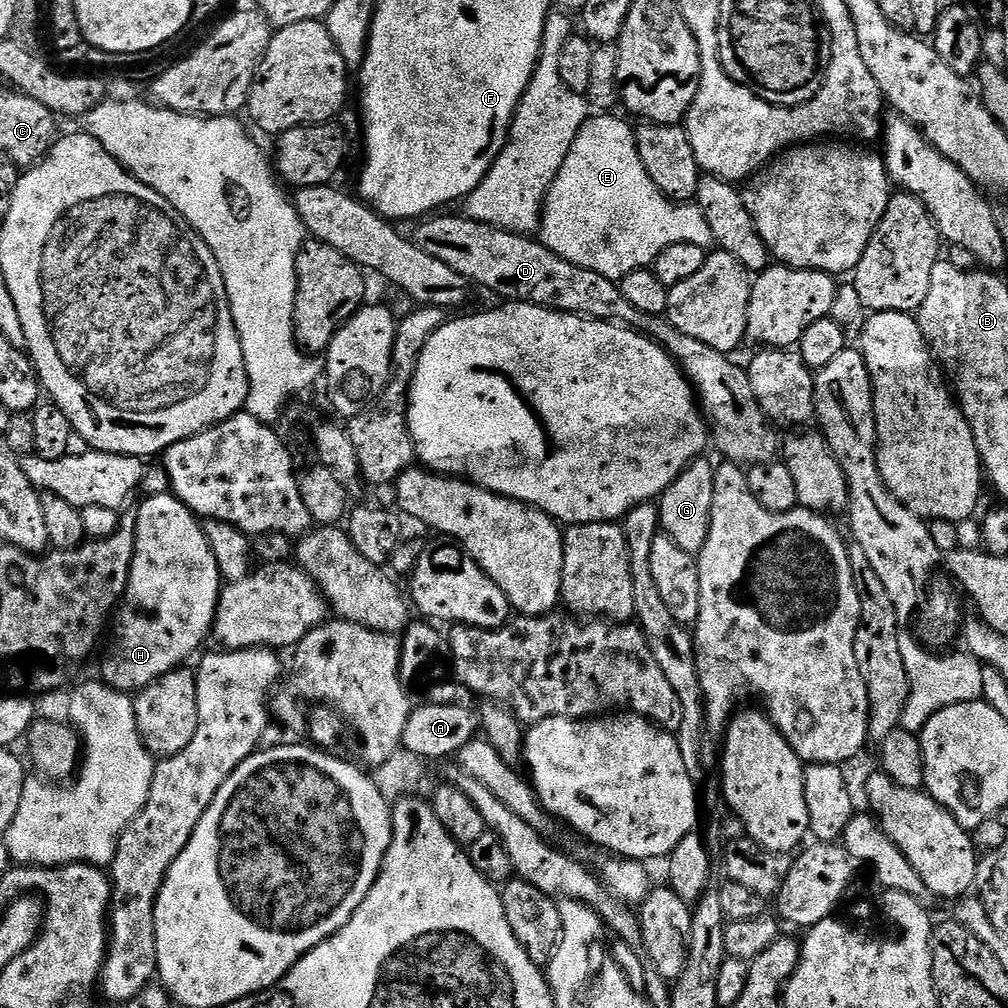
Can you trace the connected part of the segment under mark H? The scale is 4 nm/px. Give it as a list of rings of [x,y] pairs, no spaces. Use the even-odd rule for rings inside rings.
[[[164,490],[142,501],[134,515],[134,558],[128,575],[128,586],[118,608],[120,625],[116,628],[116,645],[109,650],[102,673],[104,683],[129,694],[135,694],[176,668],[187,665],[188,659],[201,651],[199,648],[203,646],[204,639],[210,636],[216,623],[216,607],[220,602],[222,587],[219,564],[204,533],[203,523],[171,491]]]

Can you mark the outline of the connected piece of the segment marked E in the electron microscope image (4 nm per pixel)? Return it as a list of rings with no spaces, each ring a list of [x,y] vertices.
[[[616,114],[593,115],[582,130],[578,130],[578,138],[574,138],[574,146],[570,146],[570,154],[566,154],[566,162],[562,162],[562,170],[558,170],[558,178],[554,178],[544,200],[538,239],[551,252],[558,254],[558,258],[566,258],[566,262],[574,266],[594,270],[594,274],[602,274],[602,278],[617,282],[635,268],[651,266],[666,246],[690,242],[705,250],[713,247],[710,226],[706,226],[706,218],[702,218],[700,209],[695,203],[669,200],[660,193],[650,174],[646,174],[646,166],[642,166],[633,125],[619,120]]]

